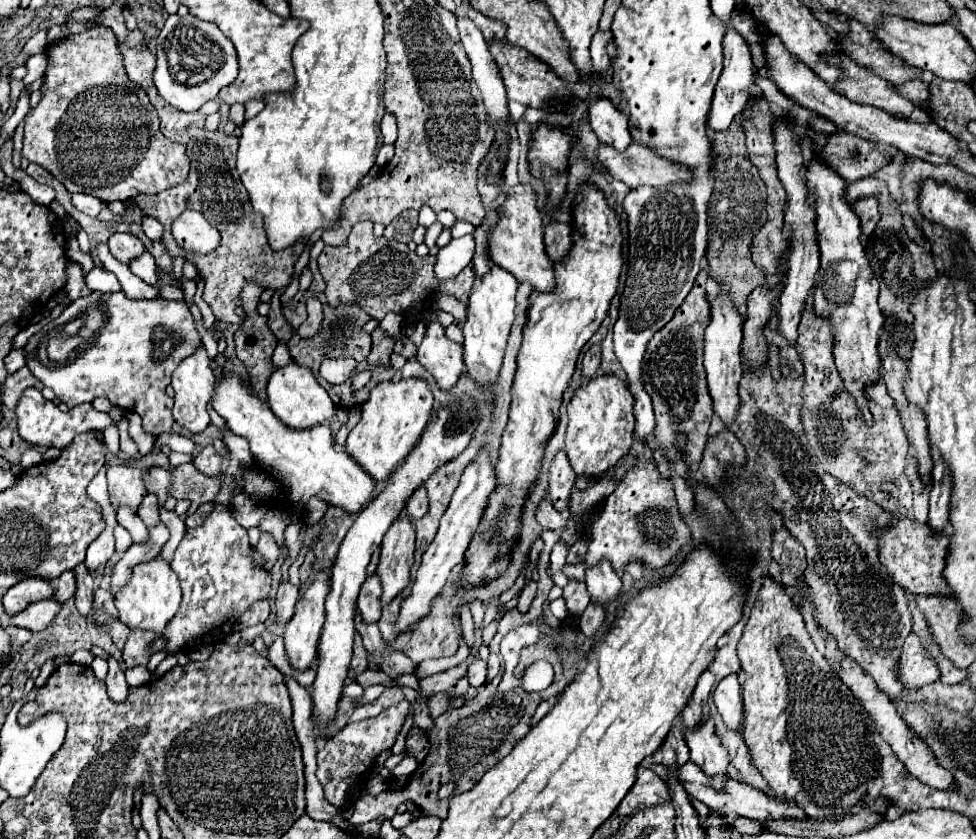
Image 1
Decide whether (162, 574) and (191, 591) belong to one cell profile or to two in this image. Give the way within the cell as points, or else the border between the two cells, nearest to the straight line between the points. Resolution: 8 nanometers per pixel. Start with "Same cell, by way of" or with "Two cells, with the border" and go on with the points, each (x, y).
Two cells, with the border (157, 635), (162, 635), (168, 623), (176, 616), (182, 602), (181, 585), (178, 576), (170, 567), (170, 564)

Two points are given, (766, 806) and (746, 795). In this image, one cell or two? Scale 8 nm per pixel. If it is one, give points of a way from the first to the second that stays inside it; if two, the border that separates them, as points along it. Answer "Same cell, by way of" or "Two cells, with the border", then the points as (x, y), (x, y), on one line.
Same cell, by way of (756, 801)

